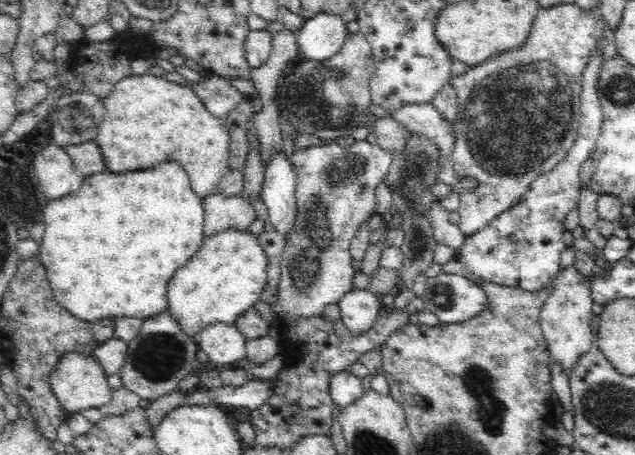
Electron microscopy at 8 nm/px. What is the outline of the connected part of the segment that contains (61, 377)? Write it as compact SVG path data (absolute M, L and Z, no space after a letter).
M75 351L67 352L51 372L49 383L59 406L69 414L103 407L112 397L107 377L103 374L101 364L95 360L93 355L79 354Z

